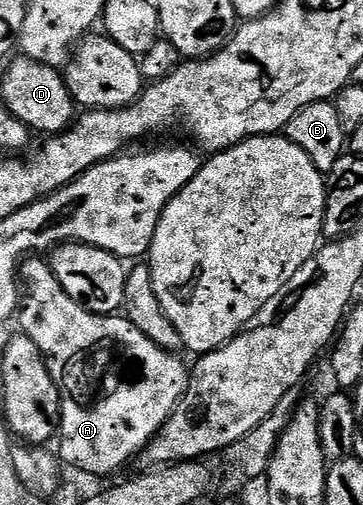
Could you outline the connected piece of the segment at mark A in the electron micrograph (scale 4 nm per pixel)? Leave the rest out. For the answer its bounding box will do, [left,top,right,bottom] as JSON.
[17,256,189,474]

